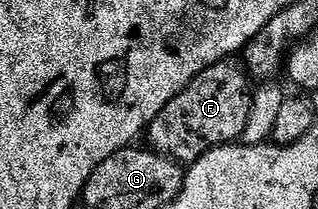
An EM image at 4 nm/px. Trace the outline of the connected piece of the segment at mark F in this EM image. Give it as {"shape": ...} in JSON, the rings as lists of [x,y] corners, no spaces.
{"shape":[[[220,60],[214,66],[202,70],[202,74],[198,74],[190,82],[190,86],[186,86],[186,90],[182,90],[177,96],[170,98],[170,102],[166,102],[166,106],[162,106],[162,110],[154,118],[154,122],[149,124],[146,129],[146,140],[149,140],[147,143],[161,156],[167,156],[168,159],[175,160],[181,166],[190,166],[212,148],[235,144],[243,137],[246,118],[250,116],[253,89],[248,88],[250,77],[247,71],[239,63],[236,63],[237,65],[232,63],[236,62]]]}

